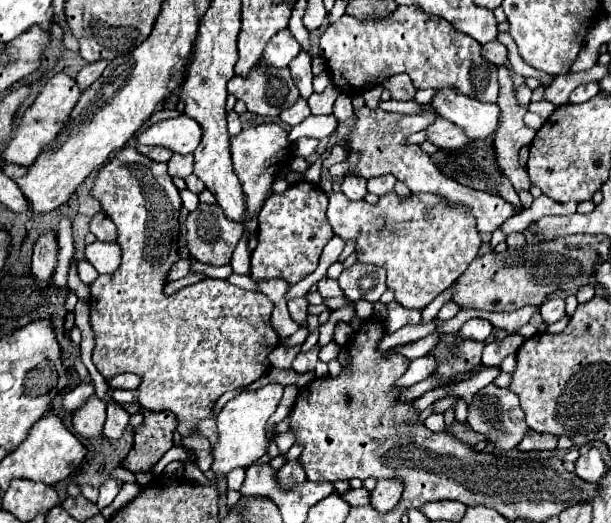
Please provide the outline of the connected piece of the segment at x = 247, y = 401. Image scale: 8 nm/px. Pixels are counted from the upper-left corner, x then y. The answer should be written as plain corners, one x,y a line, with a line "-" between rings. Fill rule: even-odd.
266,384
266,386
258,388
258,390
242,392
234,400
226,402
226,406
218,414
220,440
218,440
218,444
216,444
214,452
212,452
212,456
214,456
212,470
214,472
228,474
234,468
248,468
254,460
258,460
260,456
266,454
266,436
264,436
266,420
274,414
276,406
280,404
282,392
284,392
284,386

